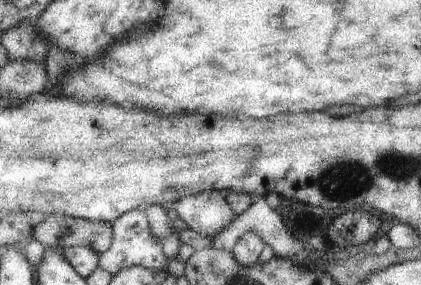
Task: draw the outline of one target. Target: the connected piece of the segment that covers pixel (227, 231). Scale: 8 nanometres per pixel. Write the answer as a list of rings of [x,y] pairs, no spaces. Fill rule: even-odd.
[[[256,197],[255,200],[236,217],[233,217],[213,238],[213,248],[227,249],[228,251],[233,248],[237,239],[244,234],[244,232],[253,231],[257,233],[264,244],[270,246],[276,255],[282,259],[287,259],[289,262],[299,266],[298,263],[305,263],[308,258],[308,250],[304,244],[299,240],[293,238],[293,235],[288,231],[288,228],[283,224],[283,221],[275,213],[274,210],[269,208],[264,201],[264,197]]]

